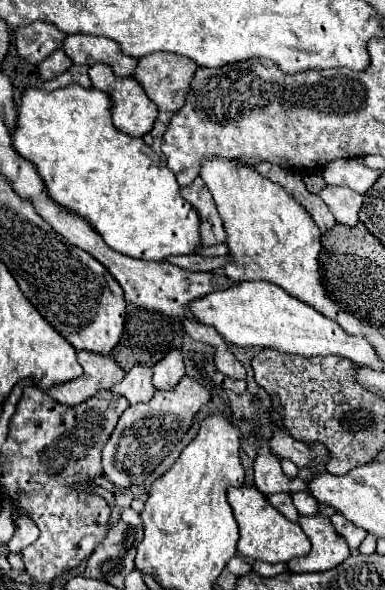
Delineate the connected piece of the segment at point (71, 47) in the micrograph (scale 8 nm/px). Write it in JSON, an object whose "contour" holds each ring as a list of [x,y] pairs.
{"contour":[[[86,34],[66,36],[64,52],[76,64],[88,64],[88,66],[96,62],[110,64],[118,76],[132,76],[134,64],[138,64],[138,58],[126,56],[122,50],[118,50],[118,44],[114,44],[114,40]]]}

